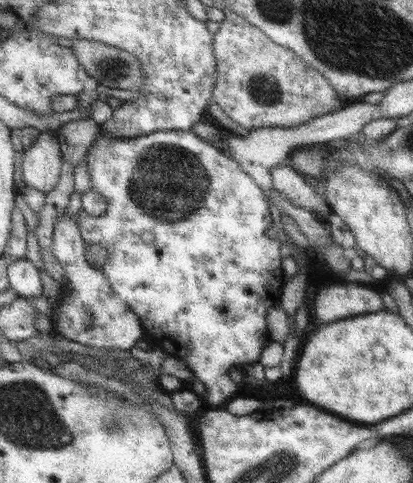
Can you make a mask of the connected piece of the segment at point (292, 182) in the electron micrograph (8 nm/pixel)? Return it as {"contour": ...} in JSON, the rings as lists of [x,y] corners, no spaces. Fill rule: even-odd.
{"contour":[[[275,166],[271,170],[271,177],[272,187],[293,205],[313,212],[323,221],[332,214],[326,198],[319,195],[291,166]]]}

